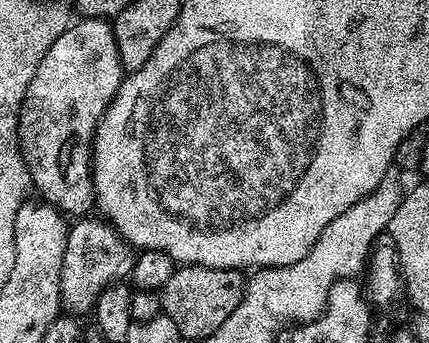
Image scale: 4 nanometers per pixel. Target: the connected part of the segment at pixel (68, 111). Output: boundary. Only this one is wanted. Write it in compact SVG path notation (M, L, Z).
M86 17L74 20L69 28L61 32L59 39L51 43L51 47L37 64L35 75L25 92L17 127L21 153L25 156L32 188L41 192L38 194L45 204L54 205L70 218L80 219L94 208L93 136L105 114L105 108L113 102L114 95L119 91L122 80L123 66L112 24L100 17Z

